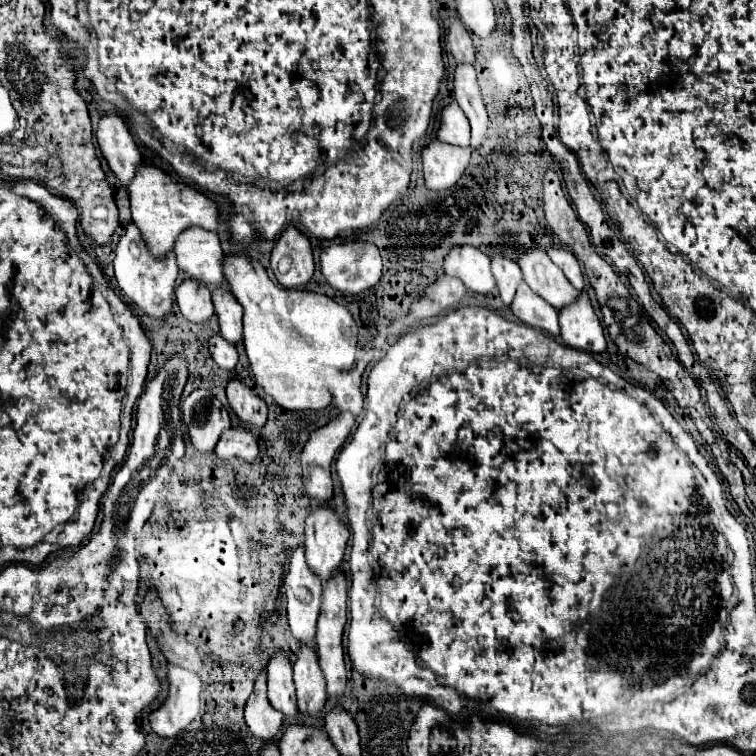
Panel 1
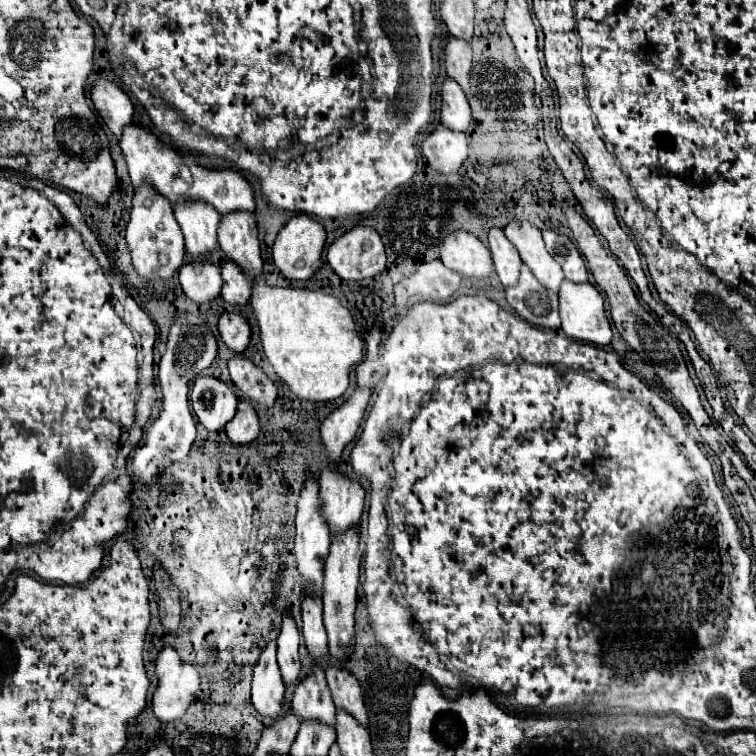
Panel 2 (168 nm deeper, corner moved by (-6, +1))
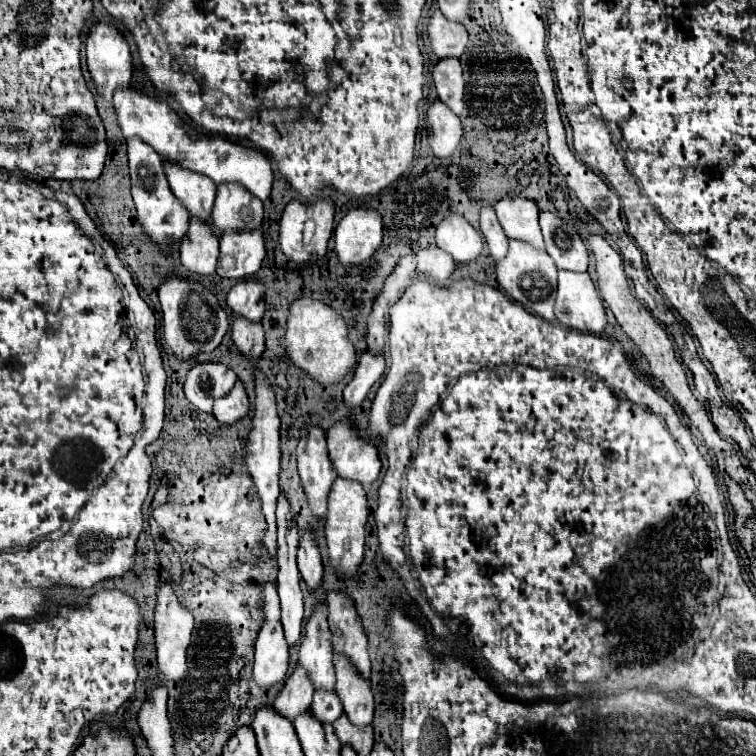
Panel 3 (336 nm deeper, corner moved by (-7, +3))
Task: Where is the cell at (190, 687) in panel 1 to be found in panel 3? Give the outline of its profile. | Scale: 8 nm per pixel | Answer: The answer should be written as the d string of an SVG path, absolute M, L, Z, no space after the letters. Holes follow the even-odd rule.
M160 580L158 584L158 600L156 600L156 610L154 610L154 632L156 632L156 650L158 650L158 666L160 674L164 674L166 680L180 680L186 674L186 650L190 646L190 634L194 628L194 618L188 608L184 608L176 594L174 588L168 580Z

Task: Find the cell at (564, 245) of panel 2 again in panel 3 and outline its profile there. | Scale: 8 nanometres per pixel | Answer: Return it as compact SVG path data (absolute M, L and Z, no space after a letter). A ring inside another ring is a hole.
M540 212L540 228L542 228L546 252L554 258L560 270L586 272L588 250L578 230L570 222L558 218L552 212Z

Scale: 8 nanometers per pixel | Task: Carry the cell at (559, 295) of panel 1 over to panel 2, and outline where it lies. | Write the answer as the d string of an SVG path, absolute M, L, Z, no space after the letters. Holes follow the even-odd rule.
M509 222L503 228L505 236L513 242L513 246L519 250L521 260L529 266L533 276L549 290L559 292L561 282L565 280L561 266L553 260L553 256L547 252L545 242L541 238L541 230L527 222Z

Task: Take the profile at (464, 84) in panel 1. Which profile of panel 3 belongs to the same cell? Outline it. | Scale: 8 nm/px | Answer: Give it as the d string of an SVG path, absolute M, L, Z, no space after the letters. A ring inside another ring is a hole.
M436 10L428 22L428 40L438 58L462 56L468 44L468 32L460 22L450 22L440 10Z

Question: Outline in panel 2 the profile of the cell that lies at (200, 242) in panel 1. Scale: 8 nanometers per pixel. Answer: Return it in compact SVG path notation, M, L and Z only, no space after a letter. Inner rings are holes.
M181 206L175 218L185 236L185 248L193 258L201 258L219 248L217 228L221 216L211 206Z

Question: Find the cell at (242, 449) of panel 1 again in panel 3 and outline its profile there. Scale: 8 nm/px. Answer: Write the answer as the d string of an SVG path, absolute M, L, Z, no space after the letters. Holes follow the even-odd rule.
M240 380L234 384L234 388L226 396L222 396L220 400L214 400L214 418L222 424L232 424L240 420L242 416L248 414L248 410L250 410L248 396Z

